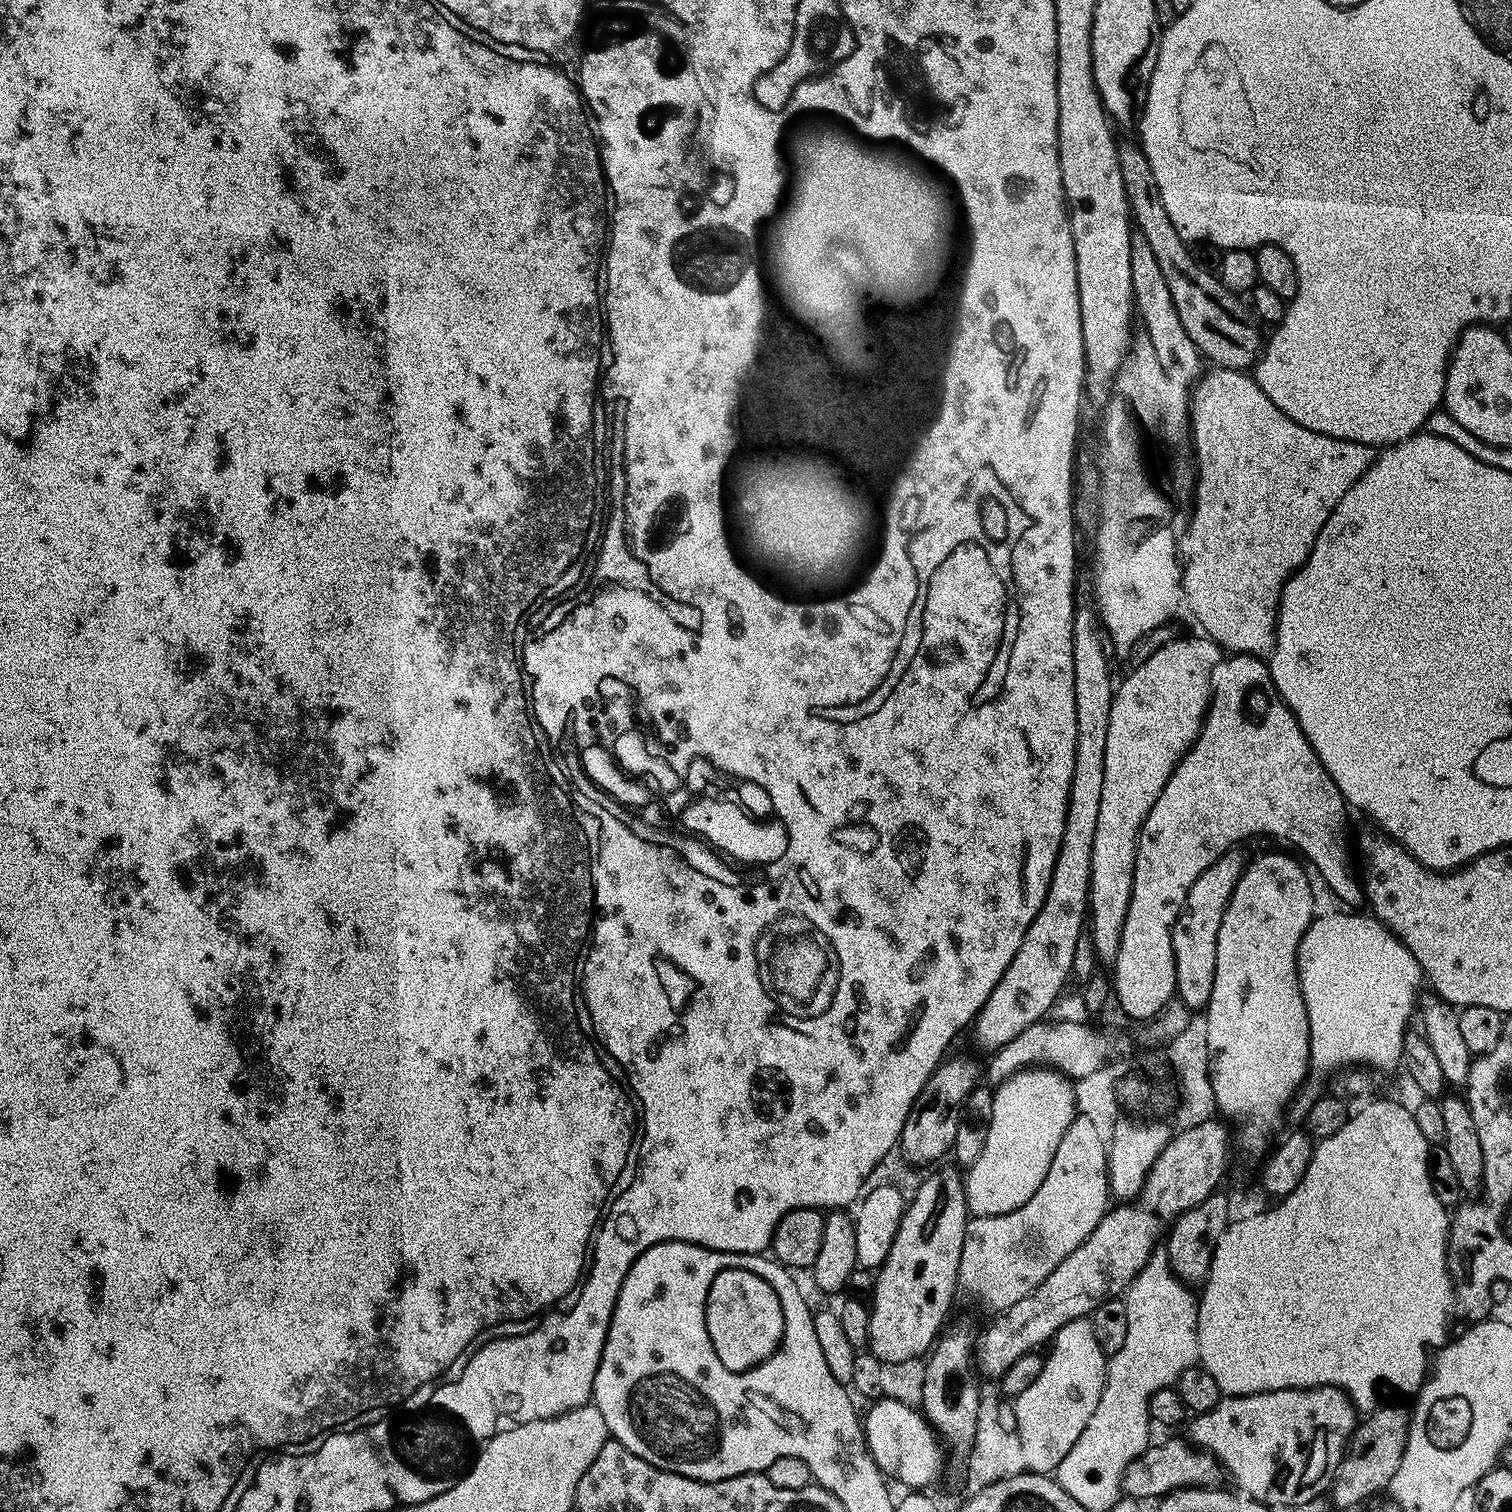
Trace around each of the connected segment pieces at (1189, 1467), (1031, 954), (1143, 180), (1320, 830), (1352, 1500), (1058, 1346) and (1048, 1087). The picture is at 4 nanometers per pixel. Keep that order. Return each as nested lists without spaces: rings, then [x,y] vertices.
[[[1187,1439],[1164,1440],[1161,1444],[1153,1443],[1137,1460],[1130,1462],[1124,1471],[1123,1493],[1137,1502],[1155,1501],[1181,1488],[1209,1489],[1221,1483],[1222,1469],[1214,1457],[1196,1447]]]
[[[1084,606],[1077,607],[1076,616],[1072,620],[1072,641],[1074,642],[1074,702],[1076,703],[1076,753],[1074,754],[1074,774],[1070,784],[1070,794],[1068,795],[1068,810],[1066,812],[1066,826],[1062,834],[1062,846],[1058,850],[1058,858],[1054,862],[1054,870],[1050,878],[1050,886],[1046,890],[1046,902],[1042,902],[1042,910],[1038,910],[1038,914],[1034,918],[1034,922],[1030,922],[1030,930],[1026,930],[1026,938],[1022,938],[1022,946],[1018,946],[1018,954],[1014,954],[1014,962],[1010,962],[1010,966],[1006,966],[1006,974],[1002,974],[1002,978],[998,982],[998,986],[994,986],[994,990],[990,994],[990,998],[986,998],[986,1002],[982,1006],[982,1010],[977,1014],[974,1021],[974,1029],[976,1028],[976,1044],[980,1048],[990,1048],[989,1050],[997,1050],[1007,1043],[1014,1041],[1022,1031],[1027,1027],[1034,1026],[1035,1023],[1043,1021],[1048,1016],[1047,1012],[1056,1004],[1056,999],[1060,996],[1060,991],[1064,988],[1064,983],[1068,980],[1068,975],[1072,972],[1072,963],[1076,960],[1076,947],[1080,944],[1080,935],[1086,932],[1086,917],[1089,915],[1088,910],[1088,887],[1090,886],[1090,874],[1092,873],[1092,855],[1094,854],[1094,830],[1098,828],[1098,810],[1102,807],[1102,782],[1104,781],[1104,767],[1106,766],[1106,734],[1108,733],[1108,723],[1110,722],[1110,710],[1112,709],[1112,698],[1114,695],[1114,680],[1112,684],[1112,672],[1108,669],[1108,652],[1104,649],[1106,645],[1106,633],[1104,626],[1100,622],[1099,615],[1095,607]]]
[[[1121,139],[1116,149],[1118,170],[1122,170],[1122,186],[1128,199],[1128,211],[1132,213],[1135,229],[1146,237],[1151,253],[1166,278],[1174,308],[1182,320],[1182,326],[1186,326],[1186,334],[1190,334],[1190,342],[1194,342],[1201,357],[1209,365],[1251,369],[1262,355],[1262,336],[1260,340],[1261,325],[1254,319],[1249,305],[1245,301],[1243,304],[1240,301],[1243,299],[1230,291],[1215,271],[1207,272],[1196,261],[1195,254],[1188,249],[1191,248],[1189,241],[1181,236],[1174,222],[1170,222],[1170,214],[1166,214],[1166,206],[1162,206],[1162,194],[1158,194],[1158,182],[1154,178],[1154,170],[1150,170],[1150,158],[1146,158],[1139,143],[1132,141],[1131,144]]]
[[[1228,654],[1217,662],[1204,724],[1140,827],[1132,897],[1114,961],[1116,970],[1110,974],[1115,1003],[1120,1003],[1121,1010],[1132,1020],[1152,1020],[1165,1011],[1176,996],[1172,927],[1180,917],[1190,886],[1194,886],[1194,878],[1233,846],[1239,845],[1236,844],[1239,840],[1254,835],[1259,828],[1268,836],[1277,836],[1293,844],[1297,848],[1295,851],[1320,871],[1325,886],[1342,903],[1356,904],[1364,900],[1361,881],[1348,865],[1349,809],[1345,798],[1334,778],[1328,776],[1306,734],[1302,734],[1296,715],[1284,703],[1277,681],[1276,684],[1272,681],[1264,662],[1259,656],[1243,654]]]
[[[1377,1407],[1367,1413],[1357,1423],[1356,1431],[1348,1442],[1344,1456],[1336,1476],[1332,1479],[1330,1497],[1340,1508],[1352,1508],[1363,1500],[1371,1501],[1375,1492],[1383,1493],[1388,1487],[1390,1478],[1398,1474],[1398,1466],[1402,1463],[1402,1454],[1406,1450],[1408,1437],[1409,1413],[1400,1408]]]
[[[1091,1319],[1066,1322],[1066,1326],[1062,1326],[1062,1330],[1058,1330],[1052,1337],[1048,1350],[1038,1378],[1035,1378],[1034,1382],[1014,1400],[1015,1434],[1021,1440],[1026,1469],[1041,1474],[1055,1473],[1062,1458],[1066,1458],[1066,1454],[1070,1454],[1070,1446],[1074,1446],[1074,1442],[1078,1442],[1078,1434],[1082,1434],[1082,1430],[1086,1430],[1086,1422],[1090,1422],[1091,1416],[1094,1415],[1094,1409],[1098,1406],[1098,1398],[1102,1398],[1106,1371],[1106,1355],[1099,1348]]]
[[[1033,1066],[1023,1068],[1014,1073],[1008,1080],[1004,1081],[992,1092],[992,1113],[988,1116],[988,1133],[984,1136],[984,1145],[980,1148],[980,1157],[972,1164],[972,1169],[966,1172],[966,1191],[968,1193],[968,1210],[973,1217],[978,1216],[996,1216],[1010,1214],[1011,1211],[1018,1210],[1023,1203],[1030,1201],[1034,1197],[1034,1192],[1041,1186],[1043,1179],[1046,1178],[1047,1171],[1050,1170],[1051,1163],[1054,1162],[1054,1156],[1058,1151],[1058,1144],[1062,1136],[1066,1134],[1067,1127],[1078,1115],[1075,1102],[1075,1090],[1073,1081],[1051,1067]]]

